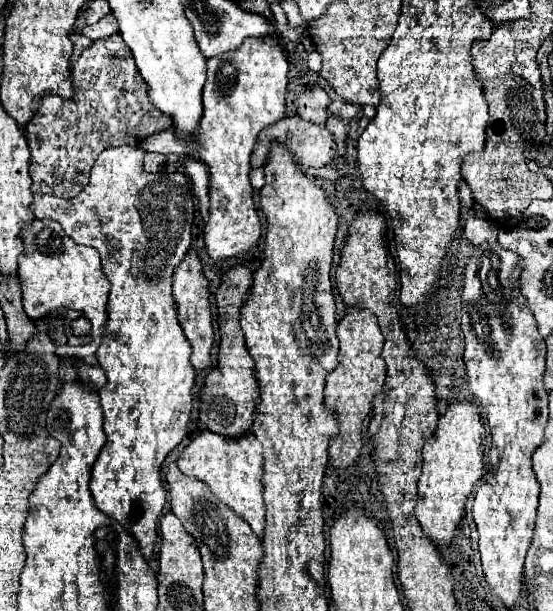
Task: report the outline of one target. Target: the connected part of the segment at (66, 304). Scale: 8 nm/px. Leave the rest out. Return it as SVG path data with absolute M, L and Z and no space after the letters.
M34 220L22 230L24 254L18 258L18 278L22 288L24 312L30 320L38 320L44 314L56 312L60 308L70 308L82 312L92 322L92 342L86 346L66 346L66 350L56 350L58 356L66 358L76 354L86 364L96 364L96 350L102 340L102 330L106 324L106 302L110 282L102 274L100 254L90 246L80 246L68 238L62 226L54 220Z

